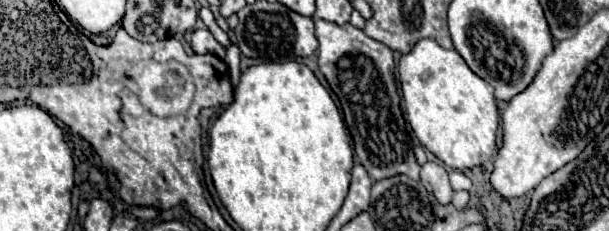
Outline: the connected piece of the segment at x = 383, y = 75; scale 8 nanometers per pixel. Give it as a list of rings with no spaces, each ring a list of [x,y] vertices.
[[[321,18],[315,20],[315,36],[319,40],[319,70],[341,104],[355,154],[373,182],[395,174],[405,174],[411,180],[419,180],[419,164],[413,148],[409,146],[411,136],[405,130],[405,118],[399,106],[401,98],[393,70],[393,50],[369,38],[363,30],[351,24],[337,26]]]

